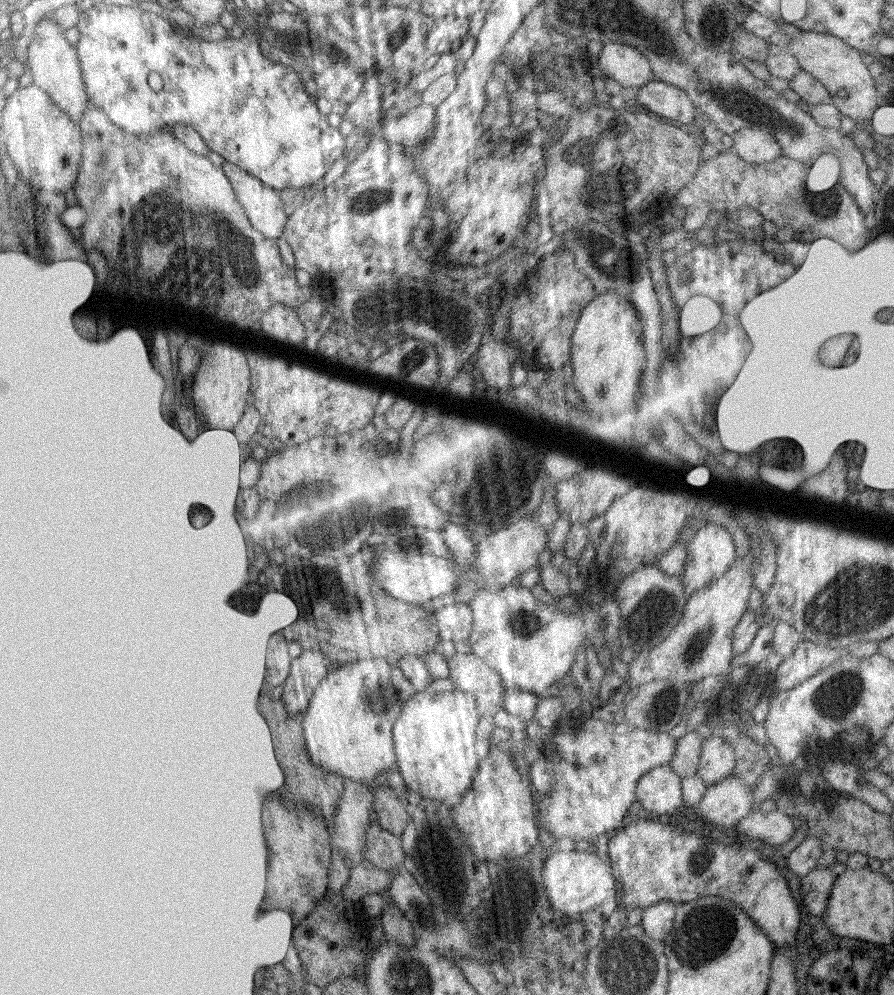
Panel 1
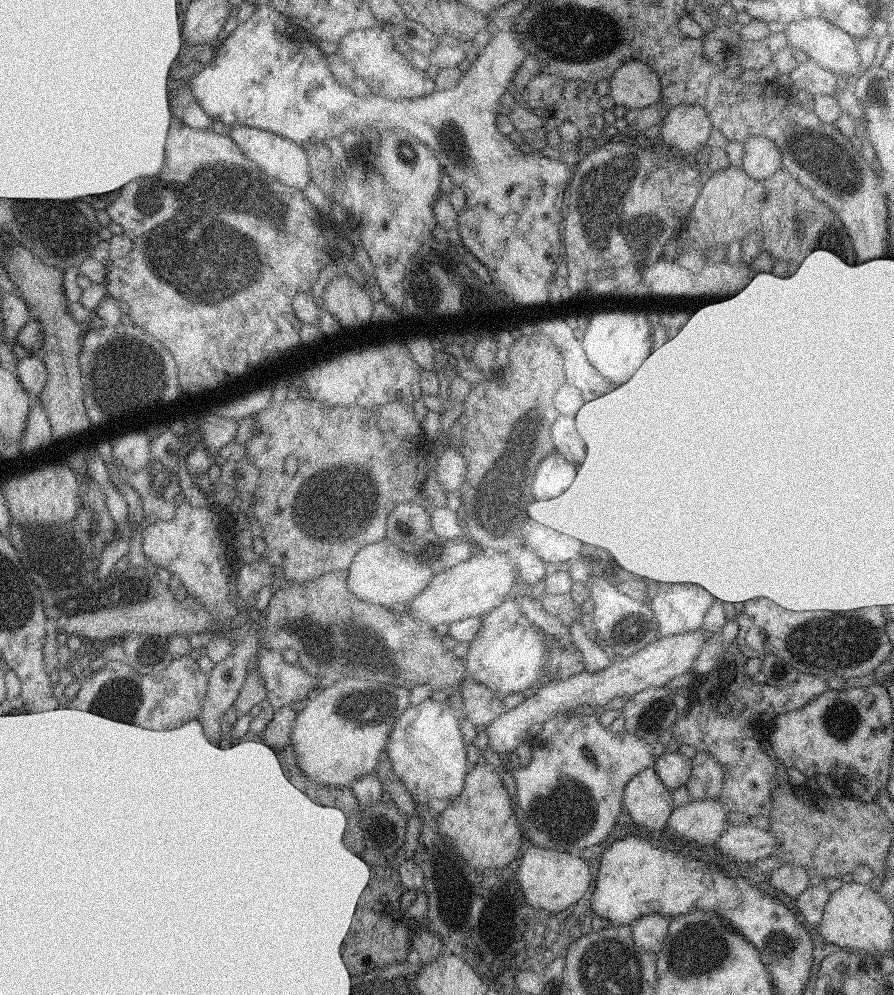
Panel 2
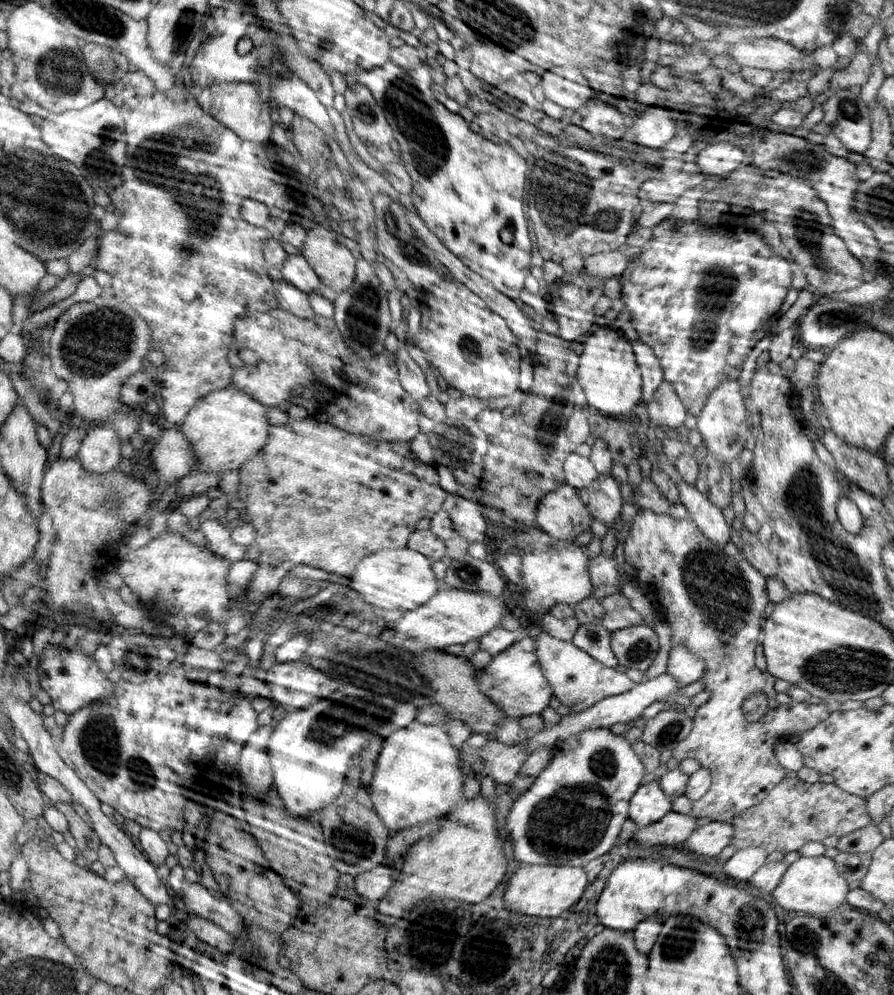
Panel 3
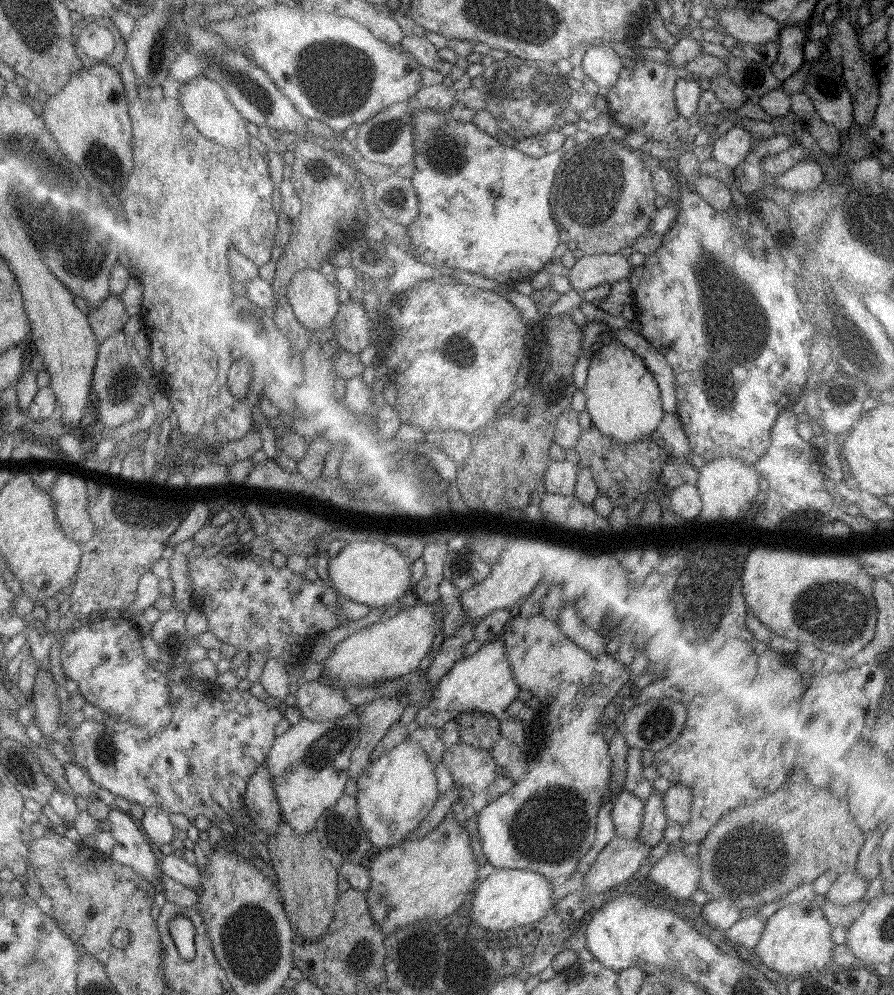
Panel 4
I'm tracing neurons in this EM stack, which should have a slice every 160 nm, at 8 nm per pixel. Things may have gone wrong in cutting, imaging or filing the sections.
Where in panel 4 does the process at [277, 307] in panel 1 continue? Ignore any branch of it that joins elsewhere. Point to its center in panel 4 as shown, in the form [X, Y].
[316, 303]

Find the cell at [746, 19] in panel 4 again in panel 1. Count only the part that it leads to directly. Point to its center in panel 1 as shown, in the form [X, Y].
[825, 57]

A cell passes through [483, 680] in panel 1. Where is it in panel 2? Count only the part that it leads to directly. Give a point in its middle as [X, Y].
[480, 706]

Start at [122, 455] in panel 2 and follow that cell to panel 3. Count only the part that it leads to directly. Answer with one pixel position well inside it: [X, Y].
[99, 449]

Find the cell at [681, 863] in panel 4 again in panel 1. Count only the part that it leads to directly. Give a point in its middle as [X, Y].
[772, 829]

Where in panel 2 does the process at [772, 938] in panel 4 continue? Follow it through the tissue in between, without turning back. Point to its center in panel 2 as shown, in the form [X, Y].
[856, 919]

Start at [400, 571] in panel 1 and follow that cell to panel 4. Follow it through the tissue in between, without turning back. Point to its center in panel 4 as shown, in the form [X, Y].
[370, 572]

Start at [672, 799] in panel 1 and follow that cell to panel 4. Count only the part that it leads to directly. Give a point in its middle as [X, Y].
[628, 814]

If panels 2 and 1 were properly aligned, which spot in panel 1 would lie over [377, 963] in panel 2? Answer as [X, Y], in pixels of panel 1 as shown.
[361, 975]

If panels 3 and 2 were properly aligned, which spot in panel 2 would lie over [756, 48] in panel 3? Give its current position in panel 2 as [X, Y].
[788, 23]

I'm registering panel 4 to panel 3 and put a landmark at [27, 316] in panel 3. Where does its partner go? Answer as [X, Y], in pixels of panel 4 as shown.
[67, 356]

